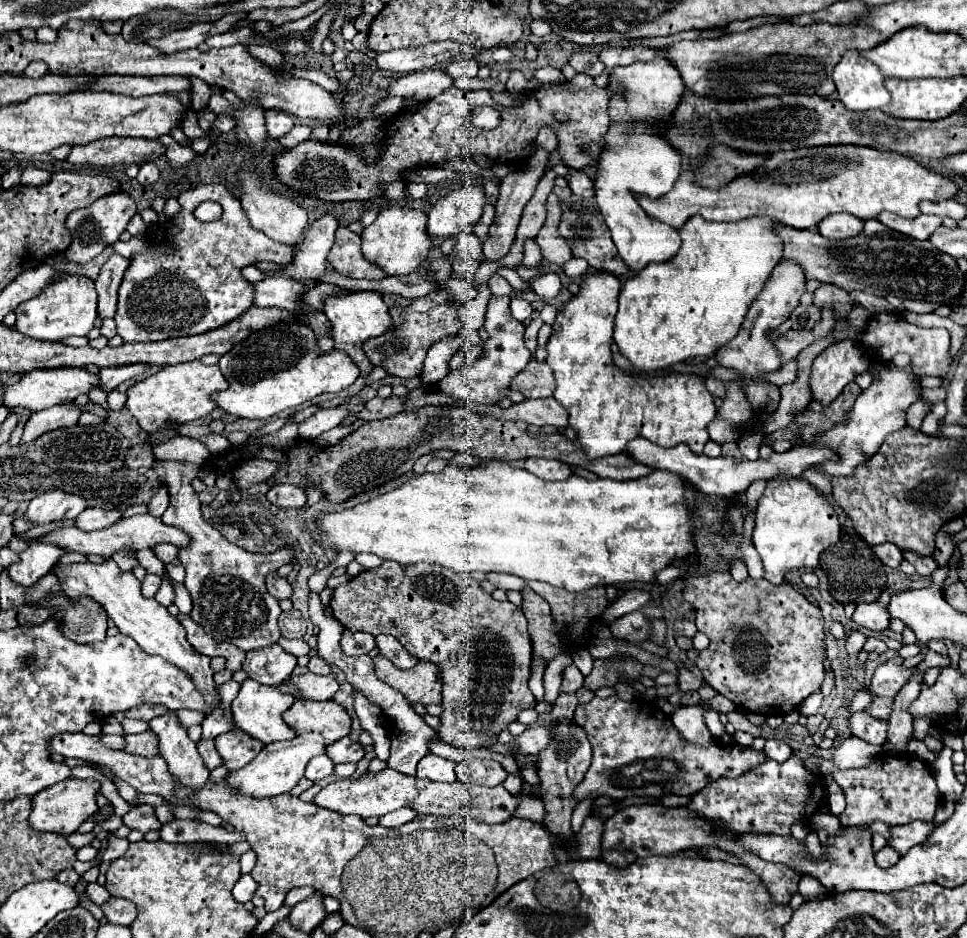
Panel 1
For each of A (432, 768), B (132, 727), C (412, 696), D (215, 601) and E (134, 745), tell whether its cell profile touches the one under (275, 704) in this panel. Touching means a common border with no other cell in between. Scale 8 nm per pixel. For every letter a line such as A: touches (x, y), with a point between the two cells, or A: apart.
A: apart
B: apart
C: apart
D: apart
E: apart

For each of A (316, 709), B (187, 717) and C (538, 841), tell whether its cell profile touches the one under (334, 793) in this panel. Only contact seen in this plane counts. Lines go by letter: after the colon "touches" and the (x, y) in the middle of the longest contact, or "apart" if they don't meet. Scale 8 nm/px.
A: apart
B: apart
C: touches (506, 821)

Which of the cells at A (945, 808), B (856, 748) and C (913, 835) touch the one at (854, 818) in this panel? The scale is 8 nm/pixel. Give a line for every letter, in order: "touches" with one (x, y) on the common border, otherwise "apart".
A: touches (935, 811)
B: touches (853, 767)
C: touches (912, 822)

